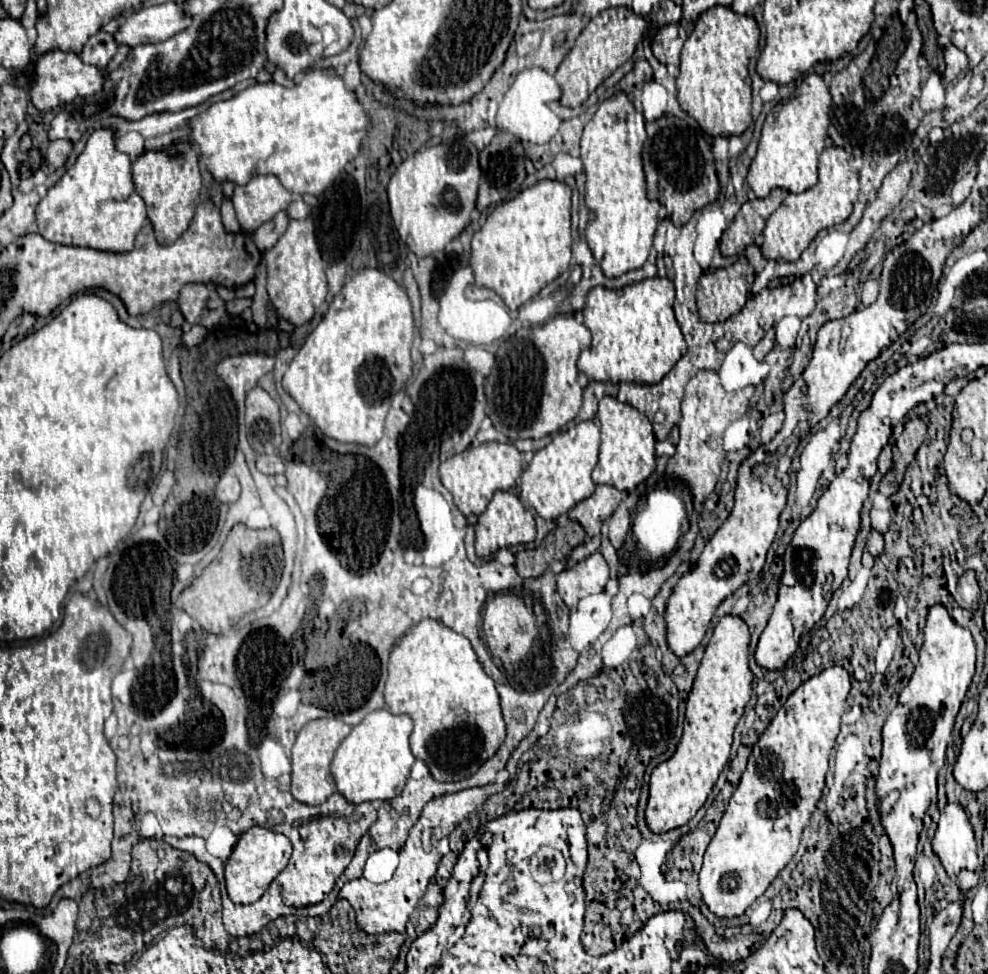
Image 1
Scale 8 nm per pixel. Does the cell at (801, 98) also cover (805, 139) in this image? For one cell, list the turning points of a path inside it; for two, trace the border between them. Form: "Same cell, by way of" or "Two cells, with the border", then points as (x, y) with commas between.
Same cell, by way of (804, 108)

